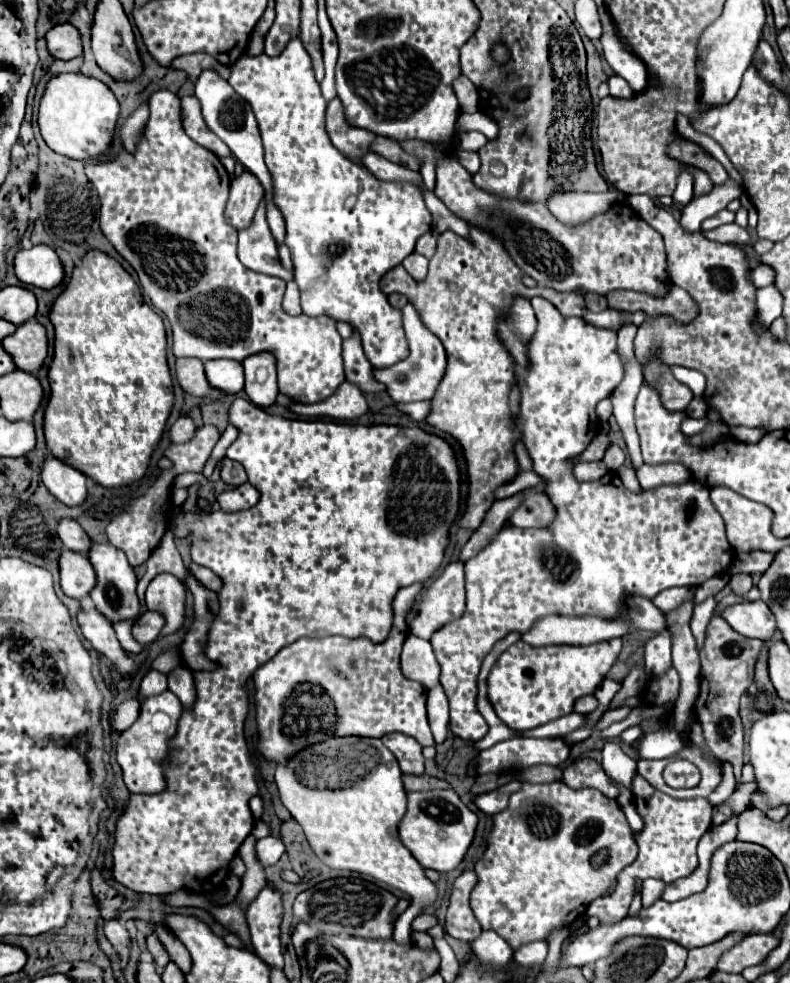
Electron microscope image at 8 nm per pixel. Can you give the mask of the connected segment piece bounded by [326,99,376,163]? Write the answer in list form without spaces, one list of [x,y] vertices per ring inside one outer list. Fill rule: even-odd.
[[[332,99],[326,107],[326,131],[332,145],[356,163],[360,163],[360,155],[368,153],[368,145],[376,139],[374,133],[368,133],[364,129],[352,129],[344,121],[344,109],[340,109],[340,99]]]

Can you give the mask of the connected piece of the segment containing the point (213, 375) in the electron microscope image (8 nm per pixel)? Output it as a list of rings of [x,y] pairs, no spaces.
[[[228,359],[204,361],[204,373],[210,387],[220,389],[228,395],[234,395],[244,387],[244,369],[242,365],[236,365],[236,361]]]

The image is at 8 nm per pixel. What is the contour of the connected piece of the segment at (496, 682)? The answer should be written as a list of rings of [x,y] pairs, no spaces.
[[[620,637],[592,645],[532,647],[524,641],[508,647],[488,675],[488,699],[496,715],[514,731],[534,729],[558,717],[570,715],[576,699],[592,695],[608,675],[620,653]]]

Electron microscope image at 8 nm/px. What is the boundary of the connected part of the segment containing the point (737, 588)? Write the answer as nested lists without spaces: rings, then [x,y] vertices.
[[[740,573],[740,575],[736,575],[734,579],[730,579],[730,587],[732,587],[734,593],[742,595],[742,593],[750,591],[750,587],[752,587],[752,577],[746,575],[746,573]]]

